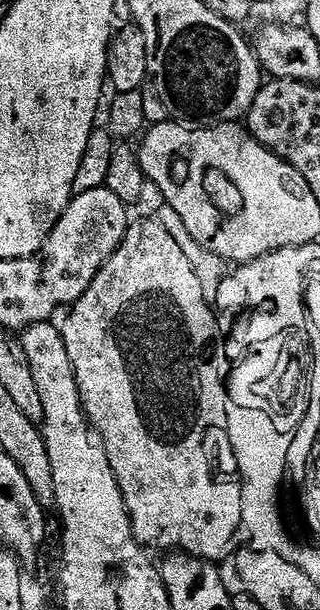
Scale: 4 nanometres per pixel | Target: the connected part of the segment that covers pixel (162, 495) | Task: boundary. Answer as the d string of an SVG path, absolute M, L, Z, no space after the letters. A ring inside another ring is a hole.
M152 217L152 218L150 218L150 219L141 219L141 220L138 220L138 221L135 221L135 222L132 222L132 223L131 223L131 224L130 224L130 226L128 226L128 229L127 229L127 236L126 236L126 237L125 237L125 238L123 238L123 244L122 244L122 245L121 245L121 246L120 246L120 247L118 247L118 248L117 248L117 250L116 250L116 251L115 251L115 252L114 252L114 253L113 253L113 257L109 257L109 261L108 261L108 262L107 262L107 263L104 263L104 264L103 264L103 268L101 268L101 269L100 269L100 271L99 271L99 272L98 272L98 273L97 273L97 277L96 277L96 278L95 278L95 280L94 280L94 281L93 281L93 285L89 285L89 289L85 289L85 293L84 293L84 294L83 294L83 296L81 296L81 298L79 298L79 300L78 300L78 301L77 301L77 302L76 302L76 303L74 303L74 305L73 305L73 306L72 306L72 307L71 307L71 308L70 308L70 310L68 310L68 311L67 311L67 312L66 312L66 315L67 315L67 314L68 314L68 315L67 315L67 320L65 320L65 321L64 321L64 323L61 323L61 330L62 330L62 333L63 333L63 340L64 340L64 341L65 341L65 349L66 349L66 350L67 350L67 352L68 352L68 353L69 353L69 361L70 361L70 362L71 362L71 364L72 364L72 365L73 365L73 373L74 373L74 374L75 374L75 380L76 380L76 381L77 381L77 389L78 389L78 390L79 390L79 396L80 396L80 397L81 397L81 401L82 401L82 402L83 402L83 411L84 411L84 412L85 412L85 413L86 413L86 414L87 414L87 417L88 417L88 420L89 420L89 423L90 423L90 426L91 426L91 427L92 427L92 428L93 428L93 431L94 431L94 434L95 434L95 435L96 435L96 436L98 436L98 438L99 438L99 439L100 439L100 440L101 440L101 446L102 446L102 449L103 449L103 451L104 451L104 453L106 453L106 454L107 454L107 460L108 460L108 461L109 461L109 465L110 465L110 466L111 466L111 468L112 468L112 469L113 469L113 473L114 473L114 474L115 474L115 480L116 480L116 481L117 481L117 485L118 485L118 486L119 486L119 488L120 488L120 489L121 489L121 493L122 493L122 494L123 494L123 500L124 500L124 501L125 501L125 505L126 505L126 506L127 506L127 512L128 512L128 513L129 513L129 517L130 517L130 518L131 518L131 528L132 528L132 529L133 529L133 533L134 533L134 534L135 534L135 539L136 539L136 540L137 540L137 541L138 541L138 542L139 542L139 546L140 546L140 547L142 547L142 548L144 548L144 549L150 549L150 550L151 550L151 551L152 551L152 552L155 552L155 551L167 551L167 552L163 552L163 553L182 553L182 554L185 554L185 555L190 555L190 556L191 556L191 549L186 549L186 547L191 547L191 545L201 545L201 531L203 531L203 517L209 517L209 515L207 515L207 511L211 511L211 493L207 493L207 491L205 491L205 489L211 489L211 480L210 480L210 474L211 474L211 443L215 443L215 432L216 432L216 429L217 429L217 420L218 420L218 417L219 417L219 394L217 394L217 393L216 393L216 392L215 392L215 382L214 382L214 381L213 381L213 375L212 375L212 374L211 374L211 373L209 373L209 372L208 372L208 371L204 371L204 369L203 369L203 365L202 365L202 363L201 363L201 347L202 347L202 346L203 346L203 345L205 345L205 344L206 344L206 343L207 343L207 341L208 341L208 339L209 339L209 338L211 338L211 334L212 334L212 328L213 328L213 327L214 327L214 325L215 325L215 312L214 312L214 310L213 310L213 307L212 307L212 304L211 304L211 303L210 303L210 302L209 302L209 295L208 295L208 299L207 299L207 295L206 295L206 293L205 293L205 292L203 292L203 283L202 283L202 281L201 281L201 280L199 280L199 279L197 279L197 280L195 280L195 270L197 270L197 267L196 267L196 264L194 264L194 263L191 263L191 261L190 261L190 257L189 257L189 255L186 255L186 254L185 254L185 253L181 253L181 249L180 249L180 247L179 247L179 246L177 246L177 241L173 241L173 240L172 240L172 239L167 239L167 240L166 240L166 243L165 243L165 245L166 245L166 246L167 246L167 255L163 255L163 251L162 251L162 249L161 249L161 248L159 248L159 247L155 247L155 246L157 246L157 245L158 245L158 243L159 243L159 239L160 239L160 240L161 240L161 237L163 237L163 236L165 236L165 225L161 225L161 224L160 224L160 223L159 223L159 221L158 221L158 218L155 218L155 217ZM147 247L155 247L155 248L153 248L153 249L152 249L152 251L151 251L151 271L147 271Z

